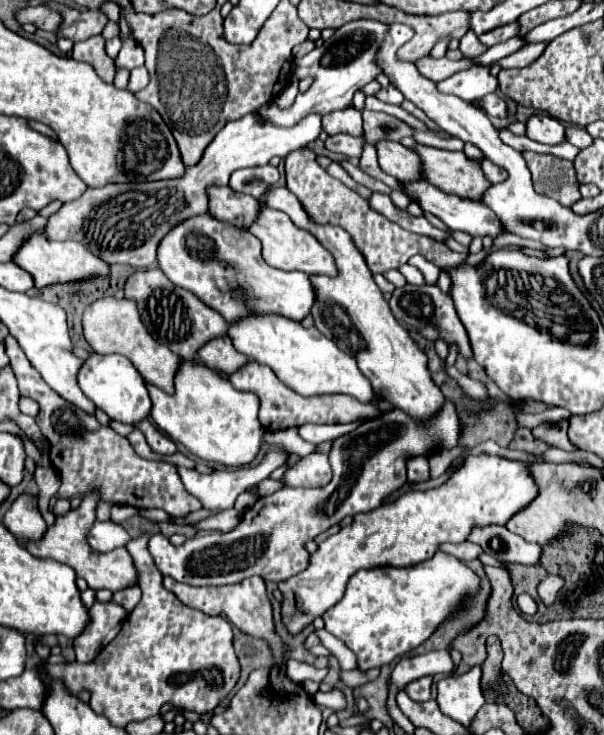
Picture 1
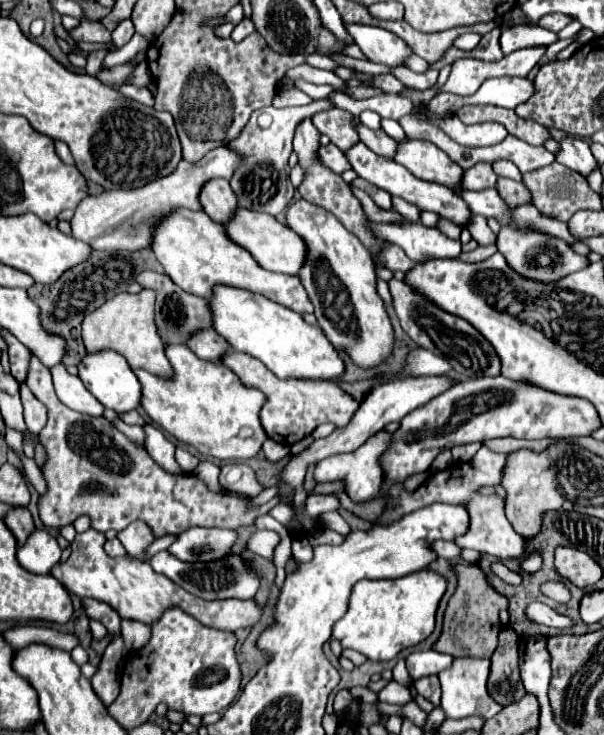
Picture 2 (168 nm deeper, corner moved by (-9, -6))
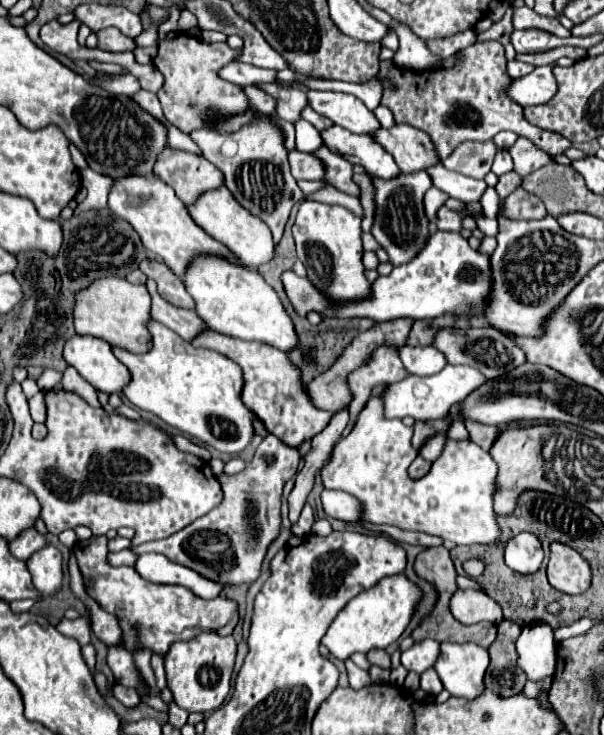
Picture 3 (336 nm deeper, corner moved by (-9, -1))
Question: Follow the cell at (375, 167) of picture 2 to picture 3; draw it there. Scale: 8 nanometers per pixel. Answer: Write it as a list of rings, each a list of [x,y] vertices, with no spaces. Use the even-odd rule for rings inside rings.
[[[332,126],[322,132],[324,146],[328,146],[334,154],[348,158],[348,162],[362,166],[374,178],[396,178],[400,176],[400,168],[394,158],[370,136],[352,134],[342,126]]]

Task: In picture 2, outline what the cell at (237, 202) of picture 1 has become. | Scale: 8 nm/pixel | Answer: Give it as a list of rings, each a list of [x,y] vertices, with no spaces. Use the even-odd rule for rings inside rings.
[[[210,179],[200,189],[202,211],[216,223],[226,223],[236,211],[236,195],[226,179]]]

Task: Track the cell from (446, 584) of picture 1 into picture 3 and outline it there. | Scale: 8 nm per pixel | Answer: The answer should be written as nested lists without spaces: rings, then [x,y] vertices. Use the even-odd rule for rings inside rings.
[[[406,574],[382,578],[380,582],[376,582],[376,586],[372,586],[372,590],[362,590],[340,610],[340,614],[332,620],[328,632],[324,634],[322,644],[340,660],[346,660],[350,656],[350,650],[388,648],[402,636],[420,602],[422,590],[418,588],[418,584],[408,580]]]

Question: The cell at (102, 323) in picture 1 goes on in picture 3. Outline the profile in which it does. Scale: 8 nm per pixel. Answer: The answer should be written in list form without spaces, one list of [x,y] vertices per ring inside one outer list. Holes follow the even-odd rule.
[[[102,278],[96,280],[88,290],[76,296],[74,326],[82,336],[96,336],[110,346],[124,348],[132,354],[144,354],[152,350],[152,336],[148,336],[150,322],[150,294],[146,286],[134,286],[122,278]]]

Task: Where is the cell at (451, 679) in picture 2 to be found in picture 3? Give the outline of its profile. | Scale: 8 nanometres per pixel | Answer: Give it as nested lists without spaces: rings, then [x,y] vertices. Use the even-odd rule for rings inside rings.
[[[466,642],[466,644],[440,644],[440,658],[434,668],[444,688],[454,698],[472,700],[484,694],[484,672],[488,668],[488,650]]]

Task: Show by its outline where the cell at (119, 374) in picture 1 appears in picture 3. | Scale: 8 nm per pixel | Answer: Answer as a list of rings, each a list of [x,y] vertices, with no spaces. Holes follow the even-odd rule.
[[[76,334],[64,346],[64,360],[98,392],[120,394],[132,380],[128,368],[114,356],[112,346],[102,338]]]

